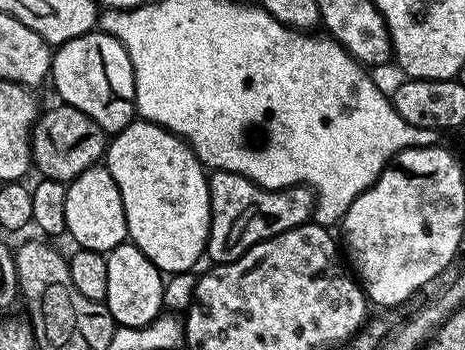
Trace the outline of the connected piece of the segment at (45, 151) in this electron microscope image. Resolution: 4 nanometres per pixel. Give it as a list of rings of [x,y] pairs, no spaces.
[[[57,103],[54,109],[40,114],[33,125],[29,140],[33,152],[33,165],[42,178],[50,181],[74,181],[83,171],[94,168],[104,158],[107,148],[107,134],[83,111],[64,103]]]

